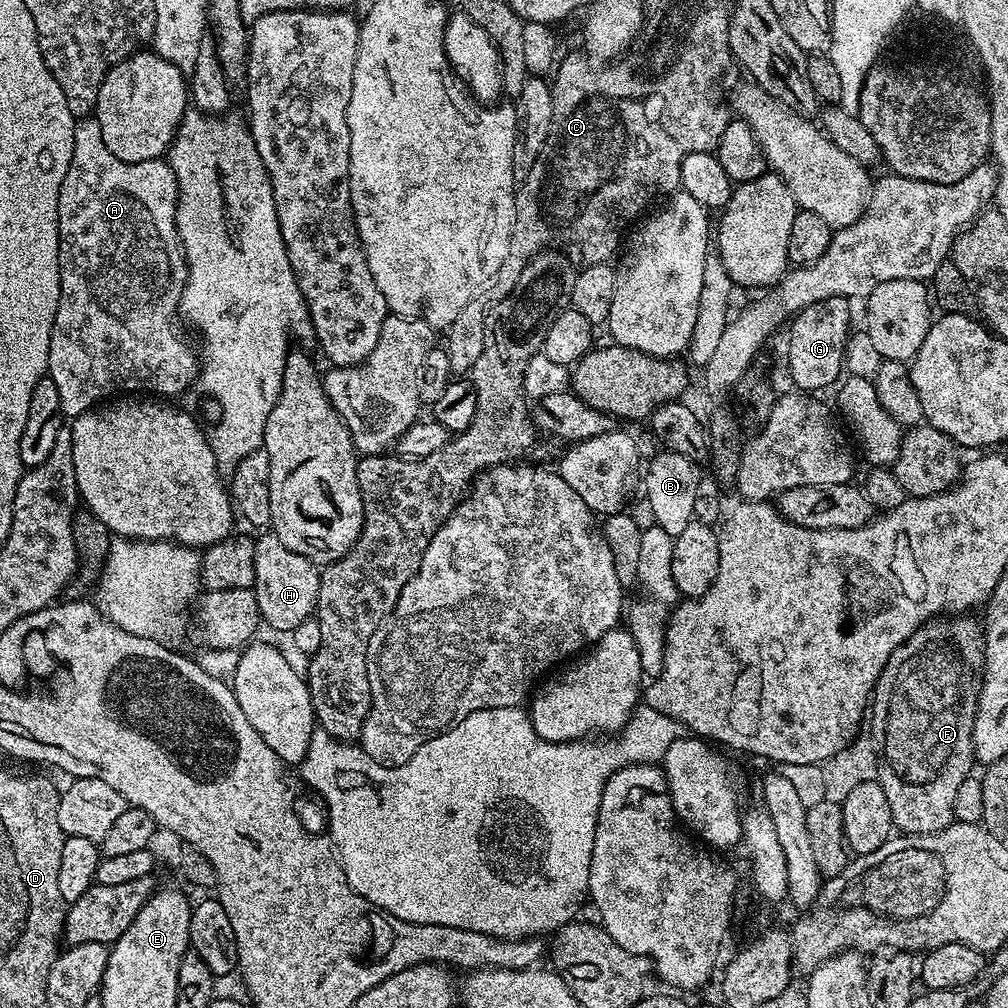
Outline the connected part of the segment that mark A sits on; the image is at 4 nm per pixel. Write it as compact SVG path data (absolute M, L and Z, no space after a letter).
M95 118L77 119L74 126L74 154L70 158L70 170L62 178L62 190L58 194L58 234L60 235L60 297L58 310L54 314L54 326L50 334L50 354L48 355L47 379L58 386L60 411L65 417L81 416L86 409L115 397L117 394L151 394L156 398L176 398L179 392L193 387L198 376L198 352L188 345L184 332L180 329L180 290L188 277L188 263L184 260L184 246L176 229L176 175L172 173L167 159L150 162L122 162L106 150L102 142L102 126Z

